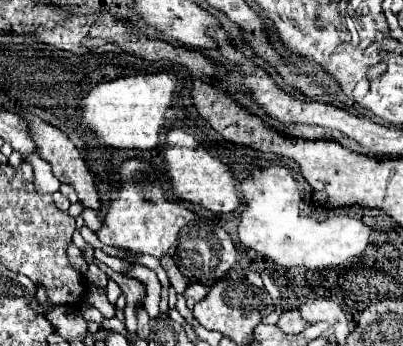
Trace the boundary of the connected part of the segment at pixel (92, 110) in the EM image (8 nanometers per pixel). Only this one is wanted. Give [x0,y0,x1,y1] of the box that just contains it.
[81,73,177,149]

